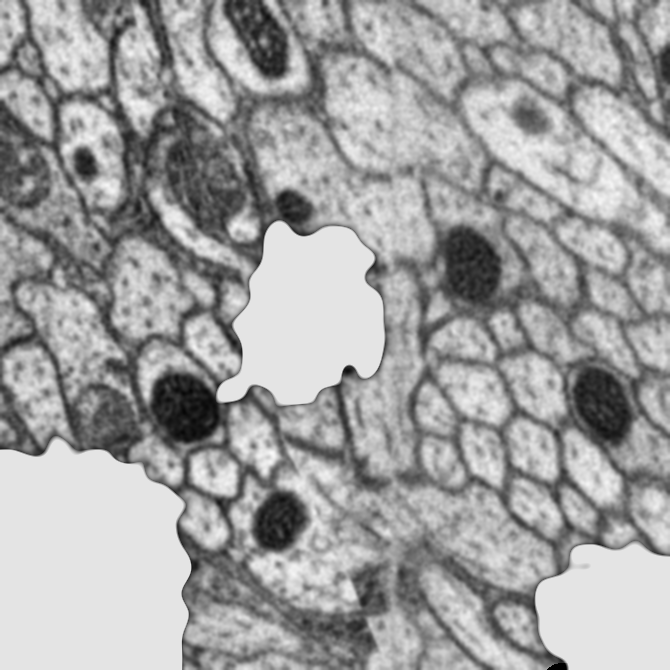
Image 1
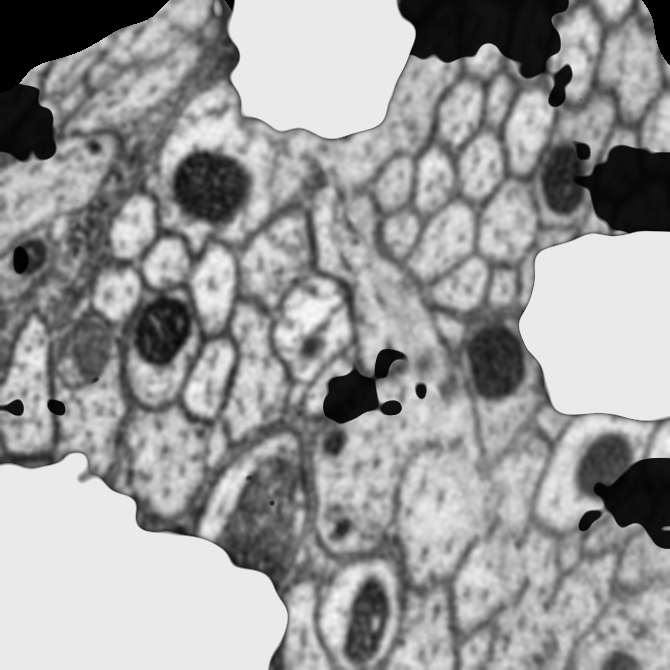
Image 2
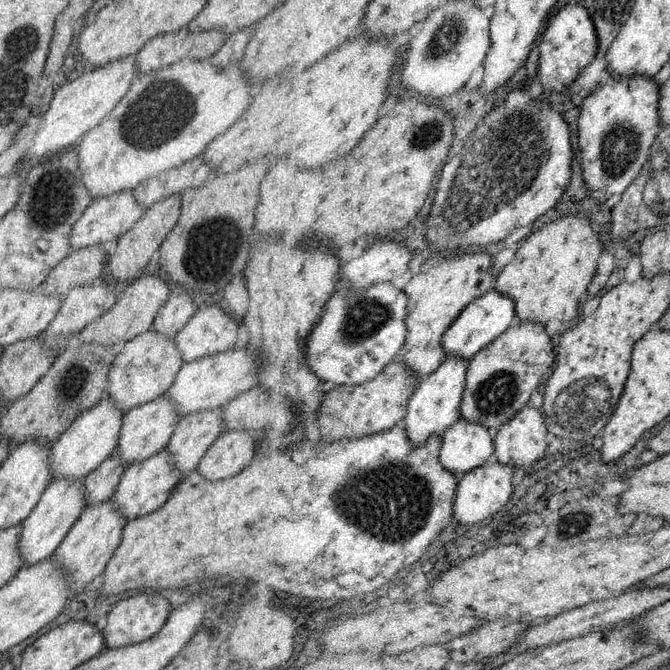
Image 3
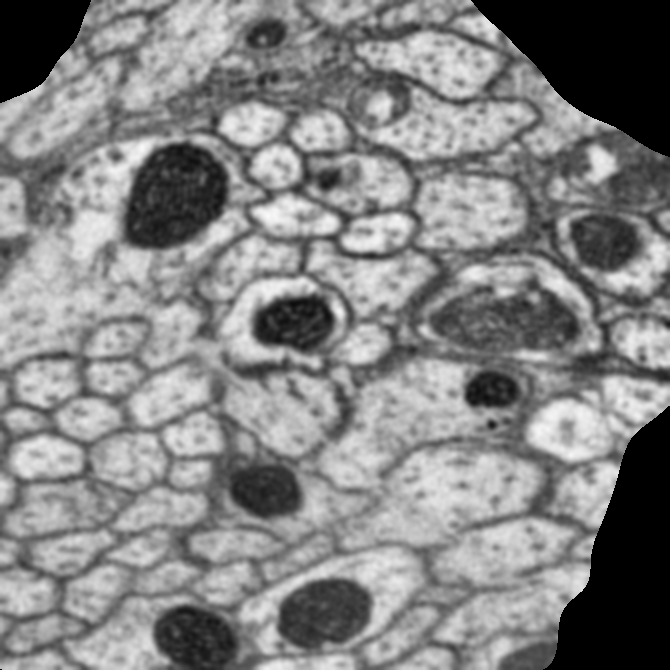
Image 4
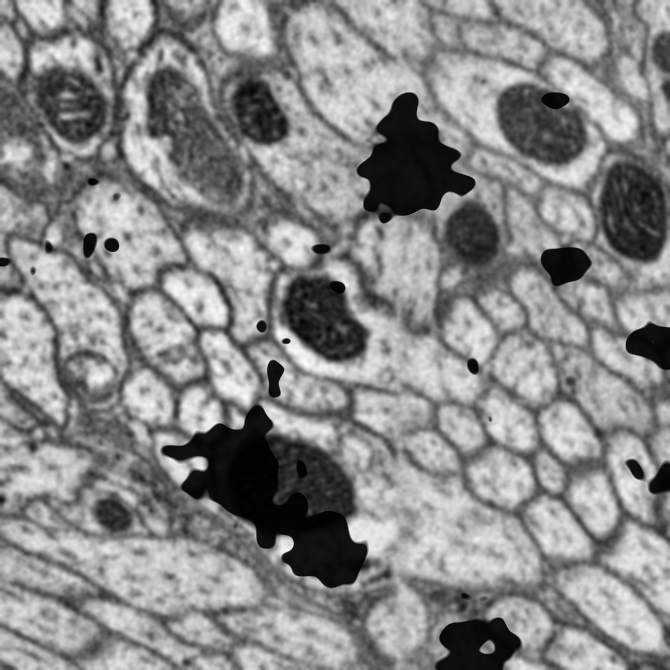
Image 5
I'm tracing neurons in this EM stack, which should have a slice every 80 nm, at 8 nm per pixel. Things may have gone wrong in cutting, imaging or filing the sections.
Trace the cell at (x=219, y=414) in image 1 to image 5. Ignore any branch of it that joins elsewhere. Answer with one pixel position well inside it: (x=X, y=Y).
(x=166, y=340)

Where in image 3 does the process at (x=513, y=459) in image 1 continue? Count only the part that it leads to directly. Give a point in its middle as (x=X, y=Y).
(x=145, y=429)

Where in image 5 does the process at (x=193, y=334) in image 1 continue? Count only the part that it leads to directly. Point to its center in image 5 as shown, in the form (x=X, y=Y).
(x=200, y=298)

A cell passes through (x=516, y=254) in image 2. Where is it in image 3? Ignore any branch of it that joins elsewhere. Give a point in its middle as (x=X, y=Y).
(x=147, y=364)

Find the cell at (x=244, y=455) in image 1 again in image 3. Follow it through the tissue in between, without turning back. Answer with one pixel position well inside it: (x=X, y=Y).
(x=436, y=403)

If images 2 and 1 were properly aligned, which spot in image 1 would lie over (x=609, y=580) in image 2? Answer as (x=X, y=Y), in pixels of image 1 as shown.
(x=491, y=7)

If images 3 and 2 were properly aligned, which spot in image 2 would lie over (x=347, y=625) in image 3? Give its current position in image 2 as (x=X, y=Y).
(x=199, y=61)

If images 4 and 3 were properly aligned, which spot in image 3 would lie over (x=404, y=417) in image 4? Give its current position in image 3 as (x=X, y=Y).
(x=357, y=178)

